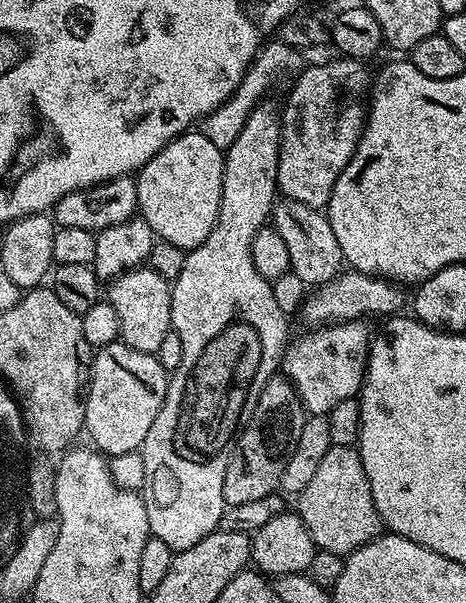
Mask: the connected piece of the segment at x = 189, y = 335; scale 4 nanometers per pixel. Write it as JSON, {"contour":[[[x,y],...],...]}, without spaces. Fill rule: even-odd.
{"contour":[[[256,102],[241,129],[241,133],[237,133],[237,141],[233,141],[233,145],[229,145],[225,149],[221,209],[217,213],[213,233],[209,233],[209,237],[205,237],[205,241],[201,241],[201,245],[197,245],[192,251],[186,252],[181,271],[171,283],[171,329],[181,337],[181,365],[177,365],[177,369],[170,372],[165,401],[161,405],[161,413],[157,413],[157,421],[153,421],[153,429],[149,429],[149,437],[145,437],[141,448],[141,454],[145,461],[145,481],[141,488],[141,494],[143,504],[147,506],[149,529],[152,536],[165,541],[165,545],[169,545],[172,553],[178,553],[197,545],[197,541],[209,537],[219,527],[225,510],[223,486],[225,485],[227,462],[231,460],[233,454],[233,444],[236,442],[241,428],[250,419],[253,409],[257,405],[257,397],[261,397],[261,389],[265,389],[267,382],[280,370],[283,352],[289,342],[289,334],[287,335],[287,321],[289,319],[277,305],[272,280],[261,277],[261,273],[257,273],[257,265],[253,265],[253,237],[257,237],[257,233],[263,227],[268,226],[277,202],[279,189],[277,185],[277,161],[279,160],[279,138],[282,135],[283,121],[280,104],[278,102],[276,104]]]}

